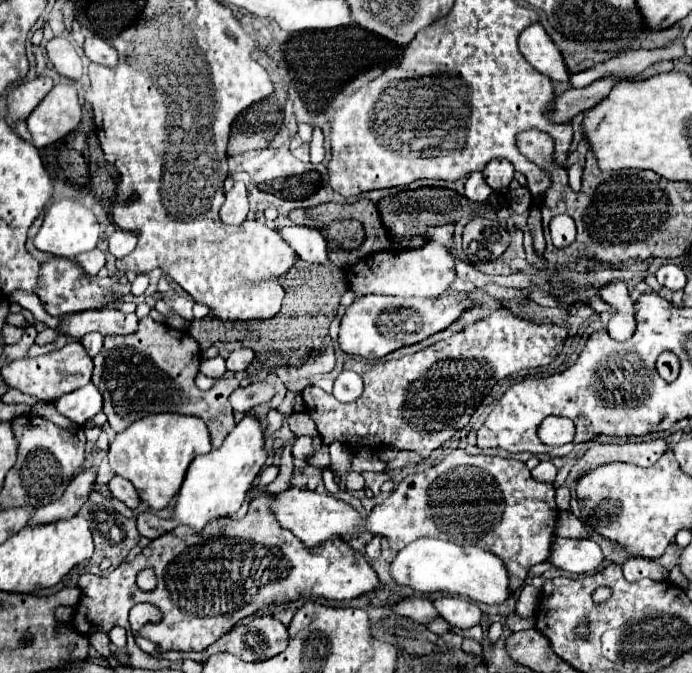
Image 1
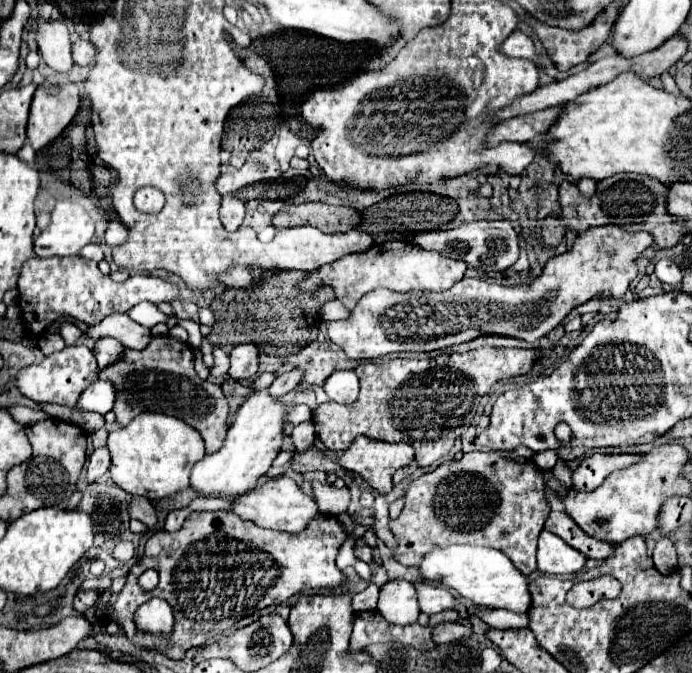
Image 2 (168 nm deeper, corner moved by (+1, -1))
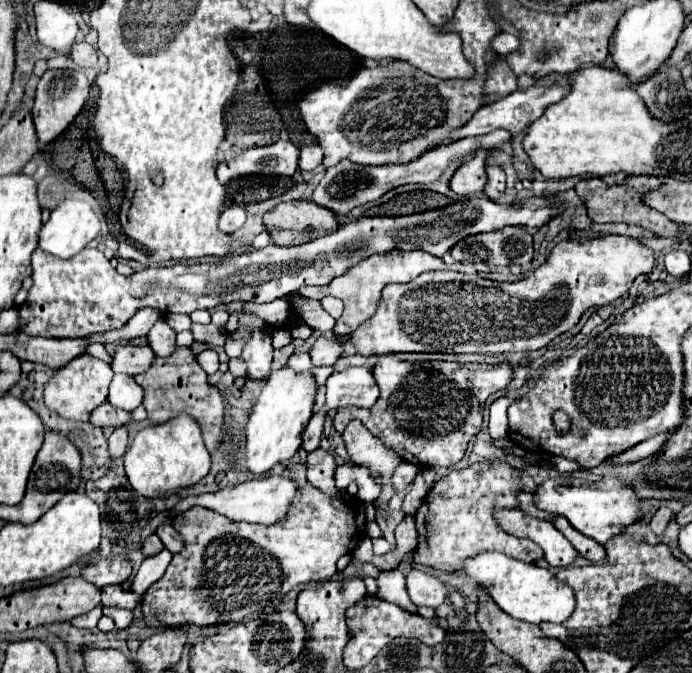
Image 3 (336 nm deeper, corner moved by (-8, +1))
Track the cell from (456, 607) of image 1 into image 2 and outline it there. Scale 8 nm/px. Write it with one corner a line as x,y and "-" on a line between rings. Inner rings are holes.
415,582
413,584
417,590
417,600
419,608
425,614
437,614
441,610
453,610
453,594
443,588
441,584
431,584
431,582

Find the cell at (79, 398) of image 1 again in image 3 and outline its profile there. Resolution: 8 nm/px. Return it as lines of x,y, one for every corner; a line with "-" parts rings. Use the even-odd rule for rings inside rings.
114,374
110,382
110,392
108,392
108,402
114,408
122,410
134,410
142,402
142,388
134,382
132,376
128,374

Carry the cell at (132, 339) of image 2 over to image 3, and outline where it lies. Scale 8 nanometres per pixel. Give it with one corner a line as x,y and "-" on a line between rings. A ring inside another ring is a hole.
158,320
148,332
148,346
156,356
170,356
176,348
176,332
164,320

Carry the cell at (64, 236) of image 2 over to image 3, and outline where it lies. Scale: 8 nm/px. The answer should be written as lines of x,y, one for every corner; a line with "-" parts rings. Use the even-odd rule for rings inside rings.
68,198
64,200
58,208
52,210
50,214
50,220
42,226
40,230
40,242
38,246
58,258
72,258
74,254
78,254
82,248
98,248
103,250
107,248
100,243
101,238
97,238
95,247
86,247
96,236
100,234
100,220
98,216
94,214
94,210
90,208
90,204
86,204
84,200
74,200
74,198

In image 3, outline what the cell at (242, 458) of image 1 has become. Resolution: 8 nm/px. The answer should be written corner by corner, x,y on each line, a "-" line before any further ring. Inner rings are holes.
288,366
272,372
262,388
250,416
246,422
246,456
244,468
254,476
264,476
274,464
286,464
302,444
302,432
312,416
312,406
316,400
316,380
310,372
296,374

